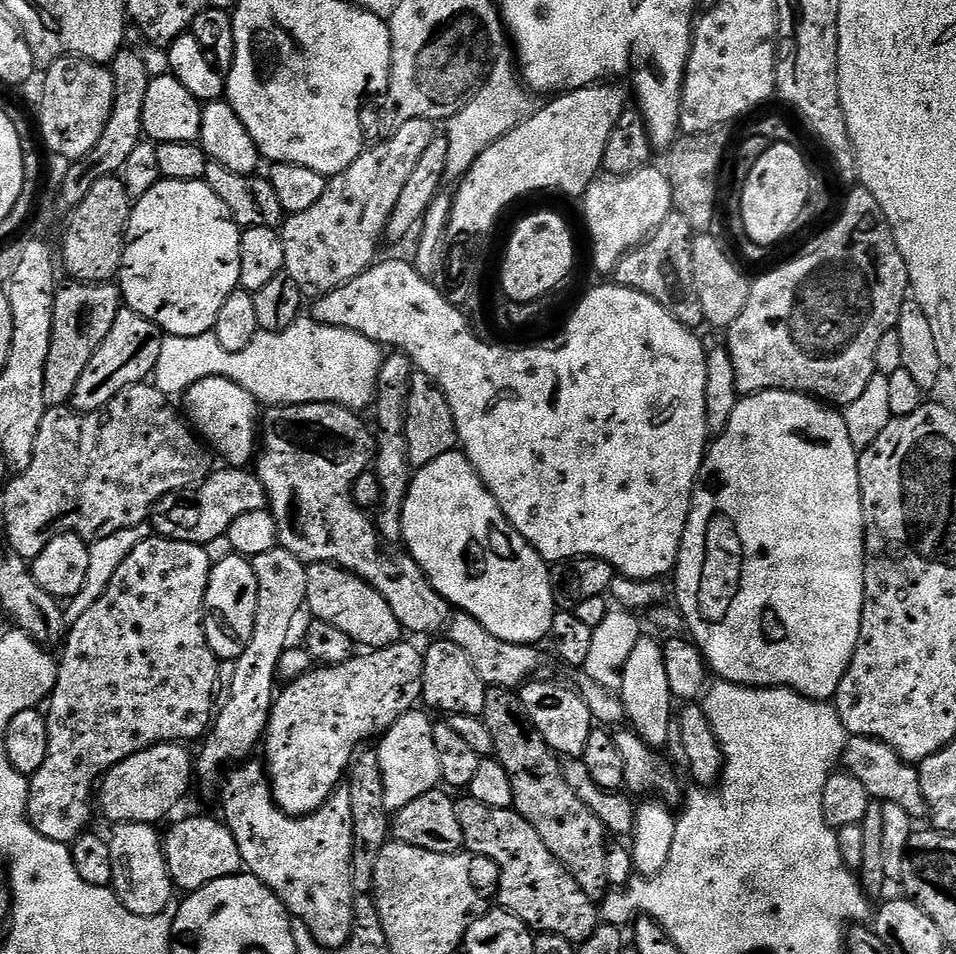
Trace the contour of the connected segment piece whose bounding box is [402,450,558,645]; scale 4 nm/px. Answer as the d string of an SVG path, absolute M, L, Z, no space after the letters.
M453 450L442 454L442 458L434 458L434 462L430 462L425 468L419 469L413 475L412 485L410 486L408 497L402 510L402 544L408 555L413 556L418 562L418 566L424 571L426 578L432 583L432 589L438 594L442 594L442 598L448 601L453 609L478 618L478 622L482 622L482 626L486 626L486 630L490 630L490 634L494 634L506 642L539 645L541 643L540 639L543 636L545 639L551 633L552 620L558 611L558 601L555 594L552 593L550 565L548 561L541 558L532 549L532 544L526 542L526 538L522 538L522 534L518 534L518 530L514 530L514 526L510 526L506 514L502 514L498 502L492 497L490 490L486 490L482 478L476 473L474 466L470 463L468 457L464 455L463 451Z

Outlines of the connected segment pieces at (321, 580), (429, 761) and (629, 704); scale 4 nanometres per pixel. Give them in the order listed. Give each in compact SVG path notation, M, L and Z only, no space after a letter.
M335 564L308 565L304 602L315 619L338 626L338 630L350 634L353 645L360 647L361 644L364 647L361 649L389 648L391 644L401 643L402 629L398 618L394 618L394 610L390 610L390 602L386 602L386 598L382 598L374 586Z
M420 711L402 714L379 737L382 786L386 794L386 806L392 814L409 802L414 802L414 798L422 798L422 794L434 790L441 783L438 750L434 750L434 720L427 711Z
M641 635L638 642L634 642L634 650L630 650L630 658L626 658L626 666L622 670L622 682L618 689L620 701L624 704L624 715L627 723L633 732L641 737L647 744L654 749L660 750L665 747L670 722L674 719L674 697L670 690L669 679L666 676L666 661L663 658L664 645L658 639Z

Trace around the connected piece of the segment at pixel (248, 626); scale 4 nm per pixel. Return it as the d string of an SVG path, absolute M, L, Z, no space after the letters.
M233 554L213 564L204 599L204 629L210 650L217 661L234 662L242 650L246 650L250 634L254 634L255 609L256 579L251 559Z

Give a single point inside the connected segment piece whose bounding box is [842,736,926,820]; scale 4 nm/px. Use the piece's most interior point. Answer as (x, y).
(888, 778)

